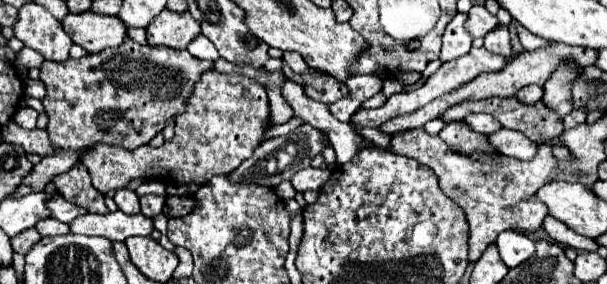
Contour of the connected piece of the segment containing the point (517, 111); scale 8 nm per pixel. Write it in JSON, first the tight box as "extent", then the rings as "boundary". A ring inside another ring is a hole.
{"extent":[440,98,562,142],"boundary":[[[486,98],[486,100],[466,100],[466,102],[460,102],[460,104],[454,104],[452,108],[448,108],[444,112],[444,116],[440,116],[442,122],[452,122],[452,120],[464,120],[464,116],[468,114],[474,114],[474,112],[486,112],[486,114],[492,114],[504,128],[512,128],[512,130],[520,130],[524,132],[530,140],[534,142],[542,142],[542,140],[548,140],[548,138],[554,138],[554,136],[560,136],[562,134],[562,120],[552,112],[548,110],[542,102],[536,102],[532,106],[526,106],[526,104],[520,104],[516,98]]]}

